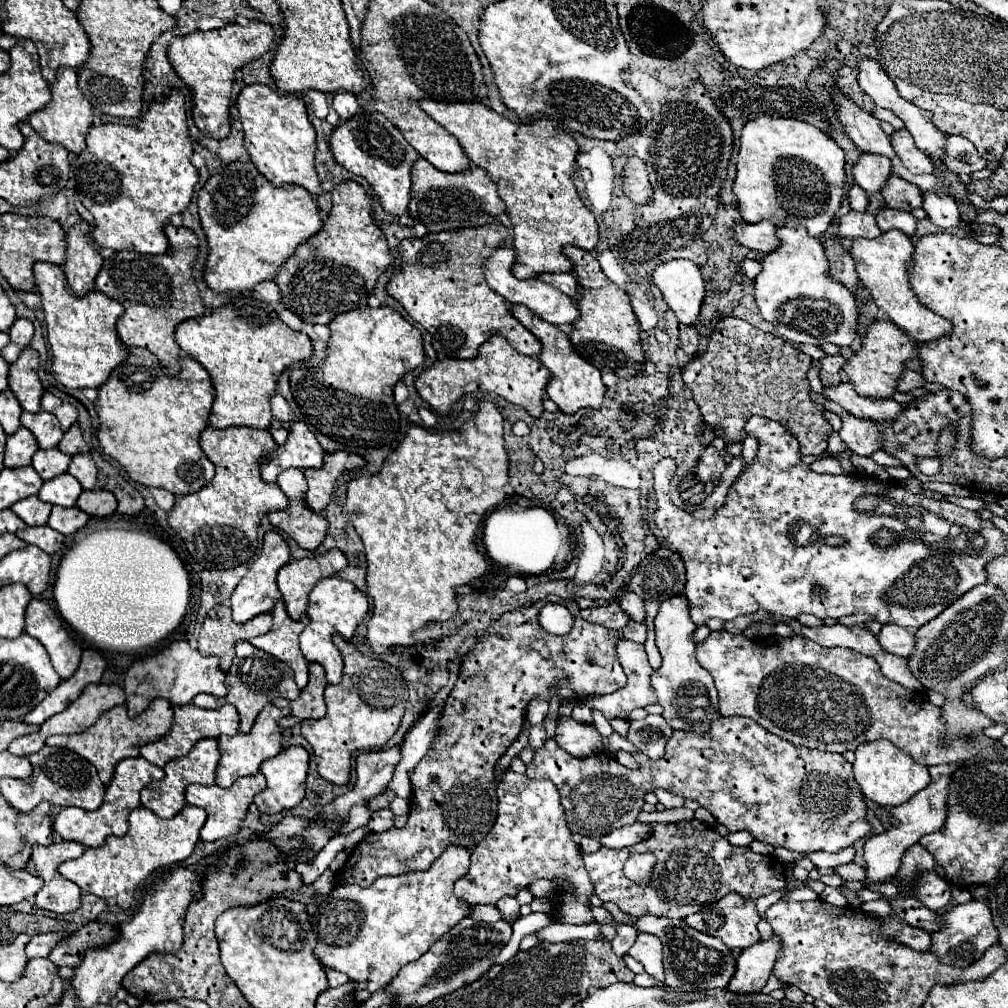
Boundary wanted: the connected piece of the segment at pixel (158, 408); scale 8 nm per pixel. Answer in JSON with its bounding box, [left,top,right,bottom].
[95,348,215,496]

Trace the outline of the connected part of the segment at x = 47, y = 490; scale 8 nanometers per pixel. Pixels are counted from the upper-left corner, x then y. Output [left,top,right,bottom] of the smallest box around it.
[39,472,83,506]

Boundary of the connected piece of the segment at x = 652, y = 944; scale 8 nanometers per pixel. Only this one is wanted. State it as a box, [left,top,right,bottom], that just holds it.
[629,934,663,982]

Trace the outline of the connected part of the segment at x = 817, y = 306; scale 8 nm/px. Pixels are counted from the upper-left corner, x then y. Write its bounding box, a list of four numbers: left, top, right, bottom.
[755,222,859,346]

